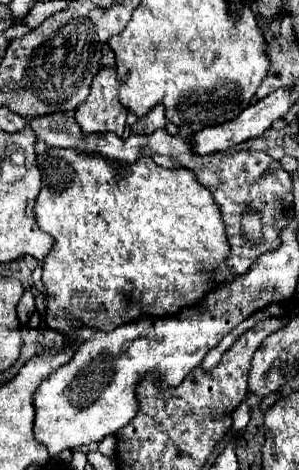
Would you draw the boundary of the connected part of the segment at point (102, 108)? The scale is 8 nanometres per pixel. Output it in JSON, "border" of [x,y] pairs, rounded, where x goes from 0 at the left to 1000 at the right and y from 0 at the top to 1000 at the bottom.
{"border":[[[348,140],[301,183],[301,204],[254,230],[254,260],[281,281],[381,281],[408,289],[408,277],[421,268],[421,243],[428,230],[401,221],[401,174],[388,162],[388,149],[375,140]]]}

